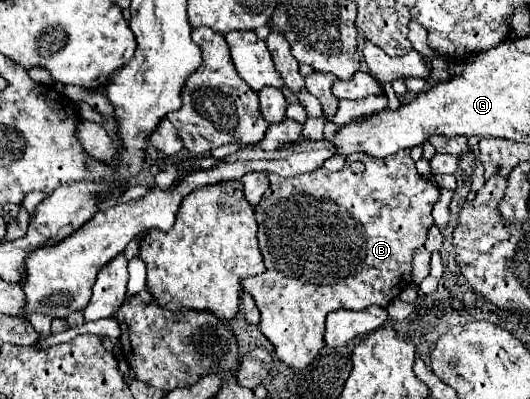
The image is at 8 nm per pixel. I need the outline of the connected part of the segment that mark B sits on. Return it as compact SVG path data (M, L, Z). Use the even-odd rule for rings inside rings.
M398 151L398 153L382 157L382 159L370 157L366 153L354 153L354 155L348 155L346 165L340 171L334 171L334 173L330 173L322 167L322 169L316 169L312 173L300 173L300 175L294 175L294 177L280 177L276 173L266 171L266 177L270 179L270 189L266 191L262 201L254 207L256 209L256 221L258 221L258 243L260 243L260 251L262 251L262 257L264 257L266 271L262 275L242 279L242 289L254 297L256 307L260 309L260 331L270 339L270 343L274 345L278 357L294 369L304 369L306 365L310 365L316 359L316 355L324 347L324 319L330 311L336 311L336 309L360 311L360 309L366 309L370 305L386 307L392 299L396 299L412 283L412 257L414 257L416 249L424 247L428 231L434 225L432 207L438 201L440 191L438 191L436 185L432 185L426 177L422 177L416 171L416 165L410 157L410 151ZM354 161L364 163L362 173L352 171L350 165Z

